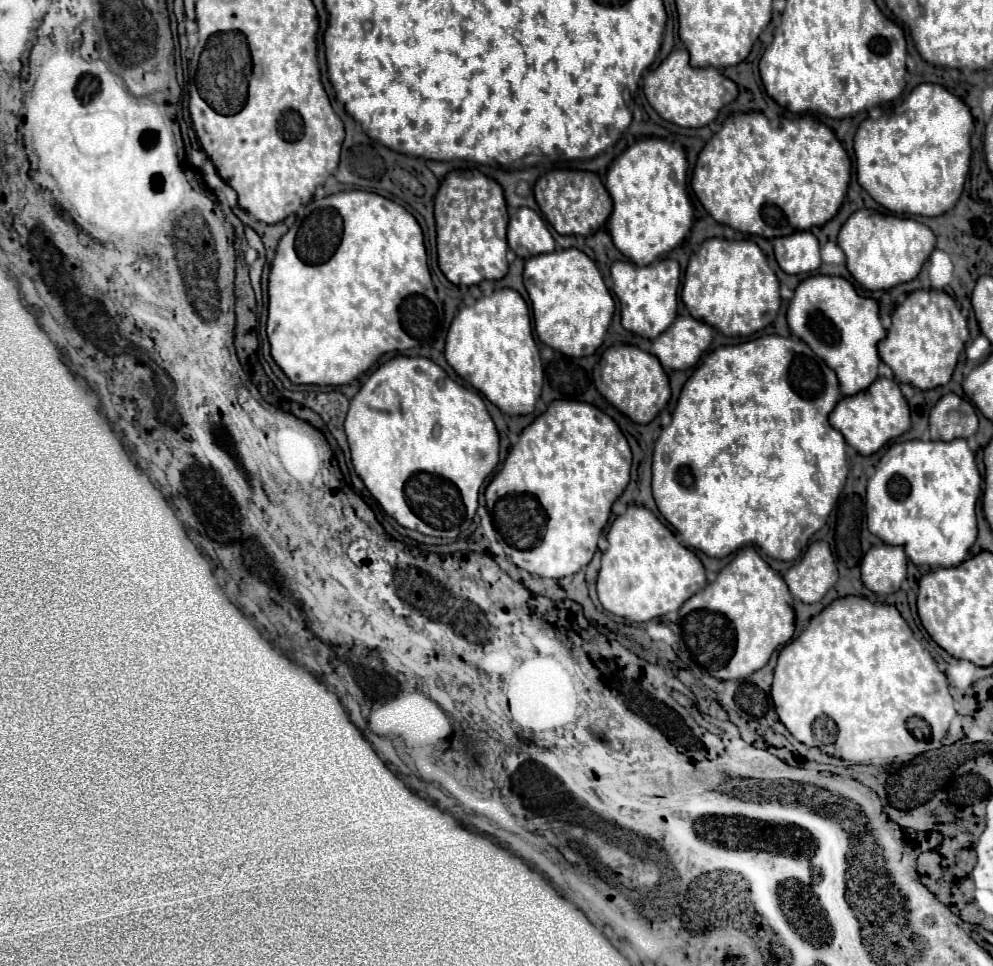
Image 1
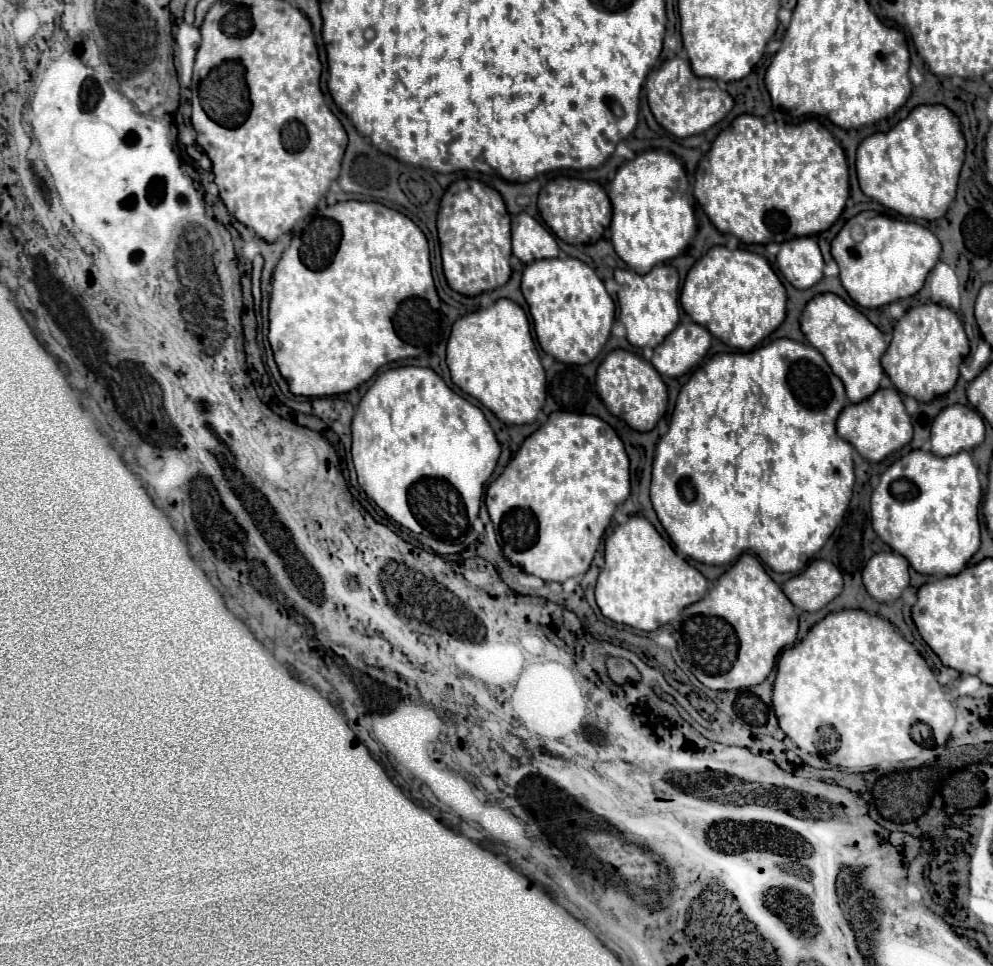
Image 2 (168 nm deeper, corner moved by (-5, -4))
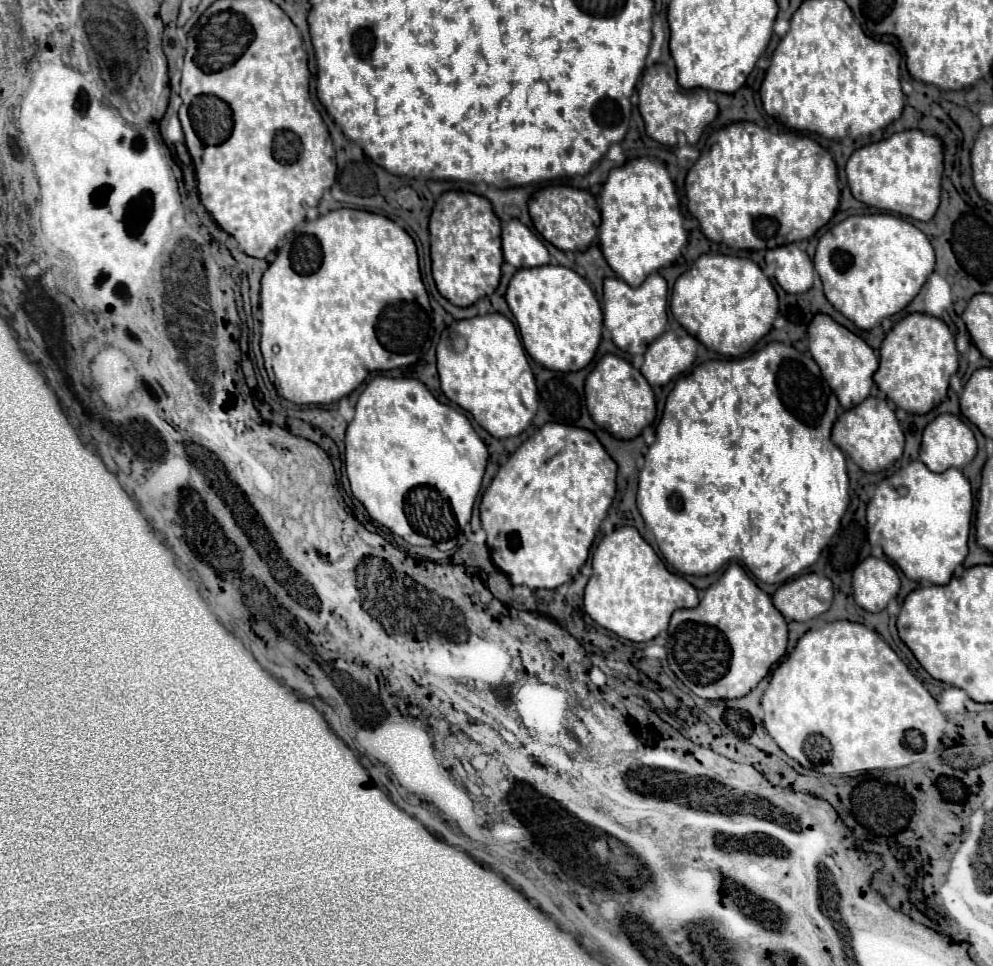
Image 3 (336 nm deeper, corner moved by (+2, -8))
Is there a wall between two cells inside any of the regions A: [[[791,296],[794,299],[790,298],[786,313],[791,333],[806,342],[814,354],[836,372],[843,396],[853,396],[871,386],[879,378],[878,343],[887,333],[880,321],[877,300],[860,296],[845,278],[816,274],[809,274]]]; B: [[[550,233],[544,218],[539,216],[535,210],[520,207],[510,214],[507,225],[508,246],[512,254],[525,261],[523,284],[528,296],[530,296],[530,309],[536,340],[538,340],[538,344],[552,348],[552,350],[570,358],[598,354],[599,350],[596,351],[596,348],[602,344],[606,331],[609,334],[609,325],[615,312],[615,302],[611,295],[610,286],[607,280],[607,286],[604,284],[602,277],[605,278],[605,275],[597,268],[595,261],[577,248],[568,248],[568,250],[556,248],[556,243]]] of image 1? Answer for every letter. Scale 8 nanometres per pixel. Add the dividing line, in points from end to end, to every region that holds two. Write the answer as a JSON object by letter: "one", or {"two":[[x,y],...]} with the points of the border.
{"A":"one","B":{"two":[[556,248],[549,252],[533,255],[524,260]]}}

